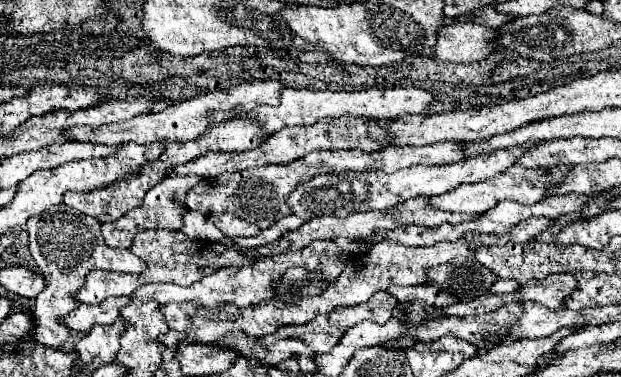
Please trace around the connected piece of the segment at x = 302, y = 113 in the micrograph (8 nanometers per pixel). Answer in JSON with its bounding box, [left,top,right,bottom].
[247,88,437,134]

